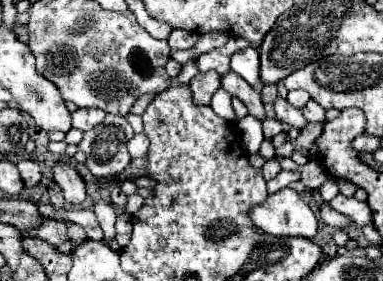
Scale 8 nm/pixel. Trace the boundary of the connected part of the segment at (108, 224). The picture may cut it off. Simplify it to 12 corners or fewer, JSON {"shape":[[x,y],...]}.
{"shape":[[100,199],[94,213],[104,231],[104,243],[114,239],[116,211]]}

